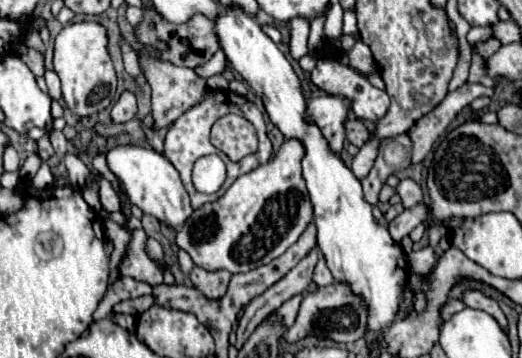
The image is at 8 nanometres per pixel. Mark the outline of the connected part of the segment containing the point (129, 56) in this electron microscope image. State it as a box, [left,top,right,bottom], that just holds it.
[120,37,141,79]

